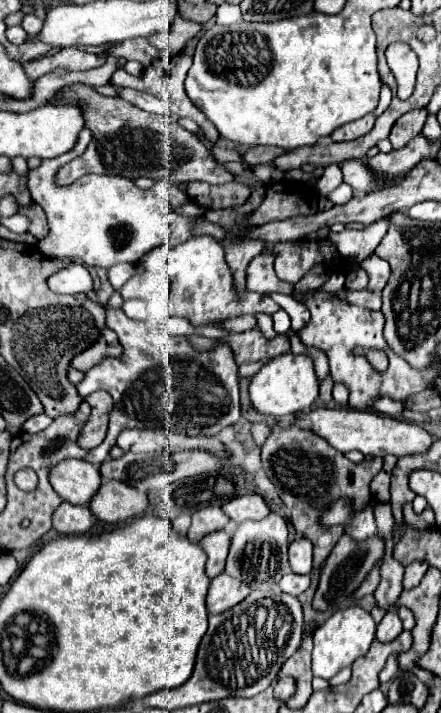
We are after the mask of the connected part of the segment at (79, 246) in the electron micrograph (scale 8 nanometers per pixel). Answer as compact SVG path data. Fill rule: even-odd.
M82 128L76 140L76 146L70 152L62 154L62 158L44 160L38 168L28 172L28 190L32 194L32 200L44 208L48 216L48 224L50 224L50 234L38 242L38 248L48 258L80 260L86 266L110 268L110 266L132 264L134 274L124 282L120 290L126 290L126 294L136 298L132 294L134 282L146 288L148 280L144 280L144 276L148 274L144 272L162 274L163 269L160 268L163 263L160 263L160 250L162 249L162 253L167 252L176 244L178 244L176 248L180 248L182 242L194 238L196 218L190 220L184 216L176 216L164 204L162 198L152 194L152 190L140 190L128 178L88 174L60 188L56 184L56 172L64 164L80 156L86 150L90 140L92 140L92 132L88 128ZM118 262L126 263L118 264Z

